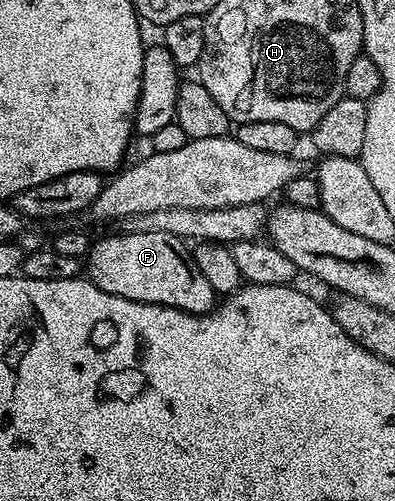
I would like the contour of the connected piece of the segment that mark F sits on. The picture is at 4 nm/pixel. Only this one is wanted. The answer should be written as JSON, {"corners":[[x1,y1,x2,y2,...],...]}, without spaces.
{"corners":[[118,231,112,232,112,237,103,237,100,241,96,240,85,258,85,271,89,279,95,285,101,287,101,291,109,291,109,295,117,295,125,299,133,299,141,303,153,303,154,305,164,305,165,307,173,307,180,309,186,313,209,313,217,304,217,294,213,287,209,285,209,280,201,275,201,270,196,265,192,264,192,250,189,248,188,242,178,239,172,239,165,231,141,231,140,233,121,233]]}

